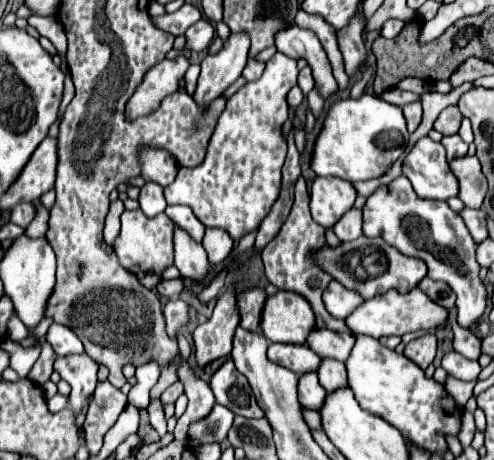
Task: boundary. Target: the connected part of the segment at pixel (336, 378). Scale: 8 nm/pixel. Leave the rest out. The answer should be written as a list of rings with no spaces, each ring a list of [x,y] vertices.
[[[322,359],[320,365],[318,365],[318,379],[320,379],[320,385],[326,389],[326,391],[332,391],[332,389],[338,389],[338,387],[346,387],[346,367],[342,361],[334,361],[334,359]]]

